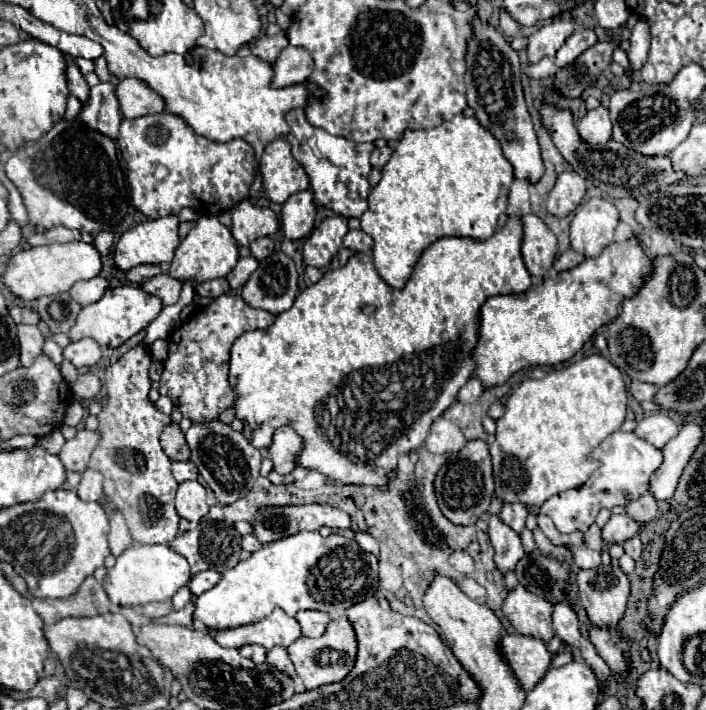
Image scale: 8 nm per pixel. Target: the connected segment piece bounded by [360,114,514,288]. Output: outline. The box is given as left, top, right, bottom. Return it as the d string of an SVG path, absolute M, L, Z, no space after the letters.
M458 114L430 130L408 130L398 142L392 158L382 170L382 180L372 188L368 196L368 210L362 214L360 224L374 240L374 266L380 278L390 288L402 288L410 278L422 250L444 236L466 236L474 240L486 240L494 234L498 216L506 212L508 188L514 180L514 168L504 158L500 140L484 128L476 116L466 118Z

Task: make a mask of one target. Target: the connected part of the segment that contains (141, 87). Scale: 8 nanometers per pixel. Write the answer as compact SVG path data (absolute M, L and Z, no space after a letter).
M124 78L116 86L116 96L120 100L120 110L124 118L158 114L166 108L164 98L138 78Z

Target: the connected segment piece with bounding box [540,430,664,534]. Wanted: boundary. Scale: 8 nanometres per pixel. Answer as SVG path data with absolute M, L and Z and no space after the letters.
M622 430L610 434L594 450L594 456L602 464L598 470L592 472L592 476L582 486L560 492L548 498L540 506L540 514L546 514L554 522L558 532L562 534L570 534L576 530L588 530L588 526L596 520L602 508L610 510L614 506L626 506L630 500L648 492L648 480L652 472L656 472L656 468L660 466L660 460L664 458L662 450L648 444L648 440L636 436L634 432L622 432Z

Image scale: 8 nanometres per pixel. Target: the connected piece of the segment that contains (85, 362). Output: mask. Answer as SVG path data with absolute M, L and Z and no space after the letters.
M82 338L78 342L70 342L64 348L64 358L68 358L76 368L80 366L94 366L102 358L102 348L92 338Z

